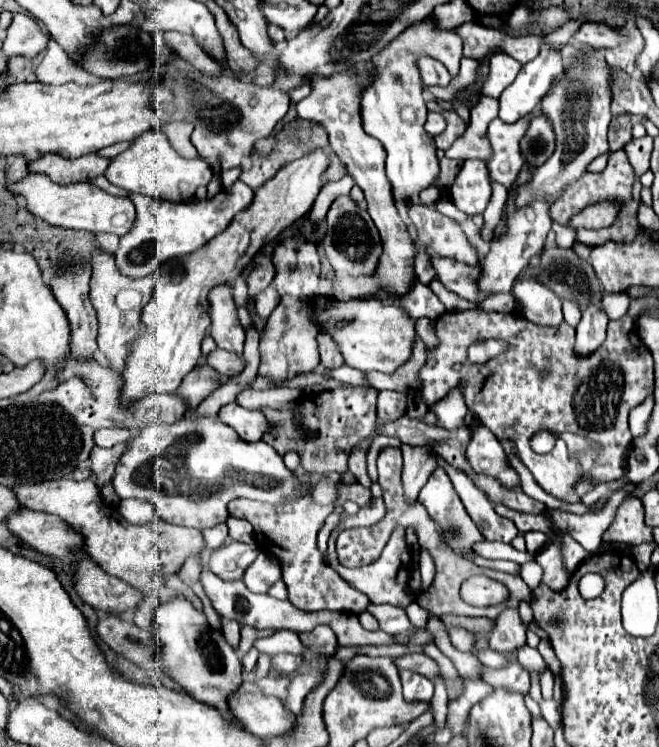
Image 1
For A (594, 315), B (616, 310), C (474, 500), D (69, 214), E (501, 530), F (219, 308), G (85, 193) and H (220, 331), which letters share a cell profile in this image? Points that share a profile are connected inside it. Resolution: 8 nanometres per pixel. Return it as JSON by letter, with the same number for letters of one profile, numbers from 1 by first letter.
{"A":1,"B":2,"C":3,"D":4,"E":3,"F":5,"G":4,"H":5}

